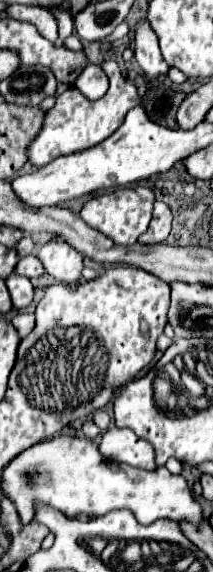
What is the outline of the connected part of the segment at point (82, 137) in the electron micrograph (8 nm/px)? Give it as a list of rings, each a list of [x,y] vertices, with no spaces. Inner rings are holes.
[[[104,60],[101,67],[111,82],[107,94],[99,100],[87,100],[79,90],[65,90],[61,96],[57,96],[57,104],[45,114],[43,130],[39,132],[37,140],[31,142],[31,148],[29,148],[31,164],[45,166],[59,156],[87,150],[87,148],[103,142],[105,138],[111,136],[111,128],[119,128],[123,124],[125,114],[131,108],[135,108],[137,104],[141,104],[137,88],[121,74],[117,62]]]

